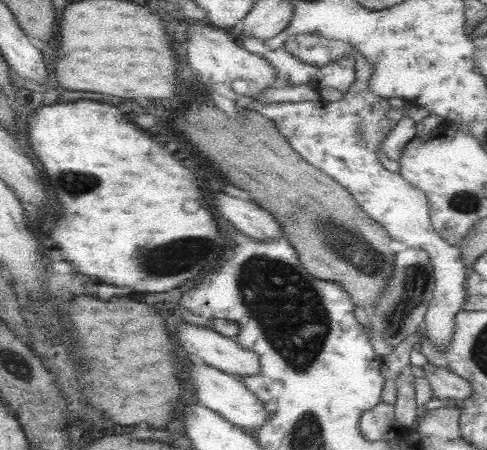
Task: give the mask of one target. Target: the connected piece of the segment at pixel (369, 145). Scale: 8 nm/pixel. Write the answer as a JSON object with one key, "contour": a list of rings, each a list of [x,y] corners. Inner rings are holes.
{"contour":[[[318,34],[290,36],[282,44],[282,49],[301,63],[317,68],[343,55],[351,55],[356,61],[354,82],[337,101],[262,104],[256,100],[244,100],[243,107],[246,111],[254,111],[269,119],[284,136],[288,145],[306,163],[334,179],[353,195],[358,208],[368,218],[379,223],[392,241],[399,241],[407,248],[427,254],[434,281],[431,298],[428,300],[418,333],[420,339],[434,343],[436,351],[444,351],[446,343],[452,337],[456,312],[464,309],[465,299],[468,297],[465,280],[469,270],[462,262],[459,249],[440,238],[430,225],[430,210],[424,194],[406,182],[398,172],[384,169],[376,156],[380,143],[393,126],[393,121],[386,118],[386,112],[390,109],[387,99],[372,94],[366,86],[373,70],[371,64],[350,44],[340,40],[326,40]]]}

